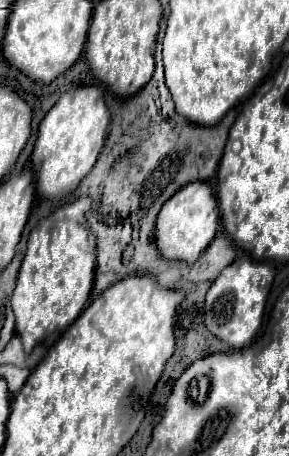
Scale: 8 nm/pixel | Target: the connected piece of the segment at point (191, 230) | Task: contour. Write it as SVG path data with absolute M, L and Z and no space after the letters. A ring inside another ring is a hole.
M194 181L176 191L160 209L156 219L156 245L166 259L178 259L186 263L194 263L198 255L210 245L218 231L220 215L218 201L212 193L212 187L204 181Z

